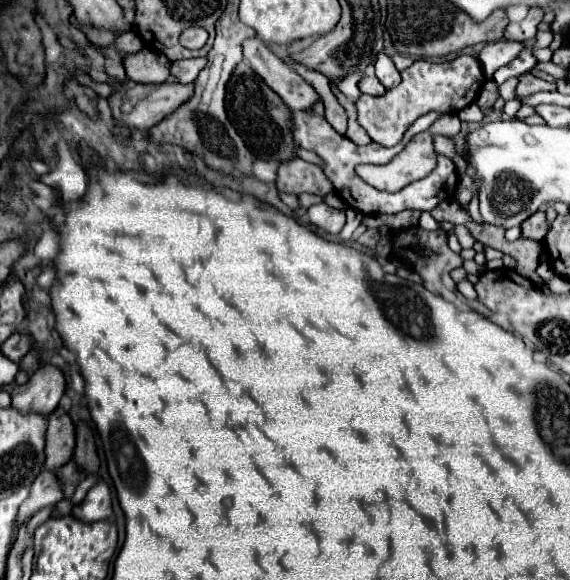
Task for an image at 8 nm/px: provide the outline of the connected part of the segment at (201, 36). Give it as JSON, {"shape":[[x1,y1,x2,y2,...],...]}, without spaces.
{"shape":[[188,27,182,31,180,35,180,43,186,49,196,49,196,47,204,47,204,43,208,41,208,33,202,27]]}

